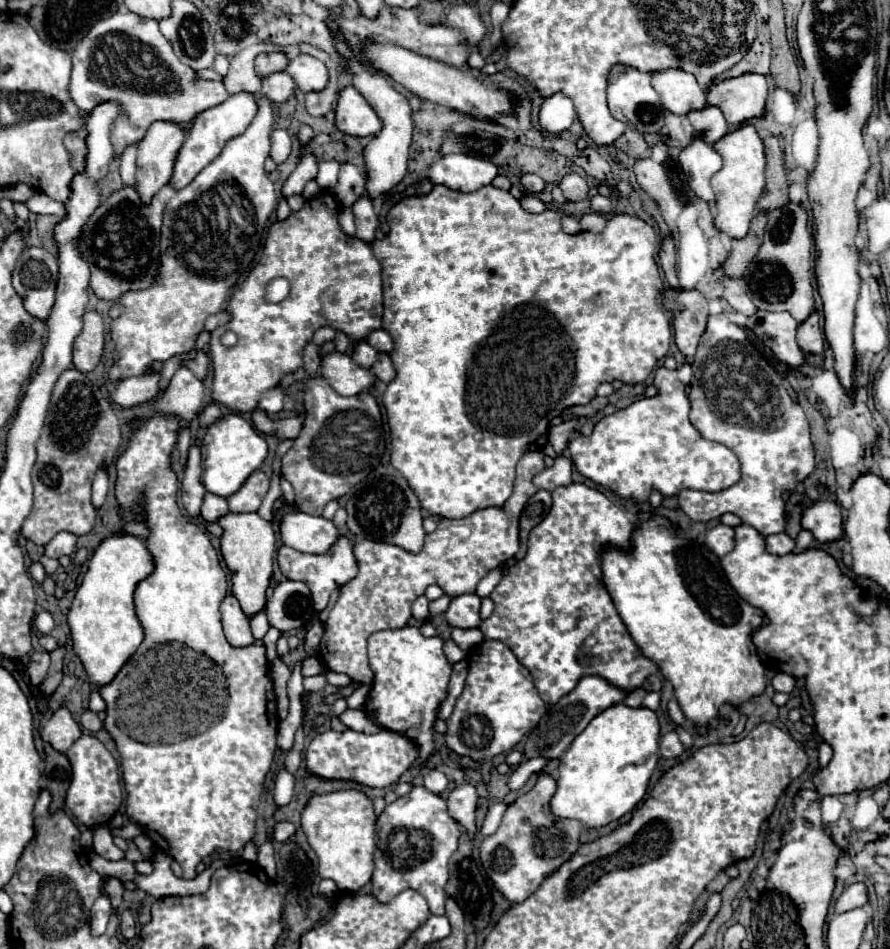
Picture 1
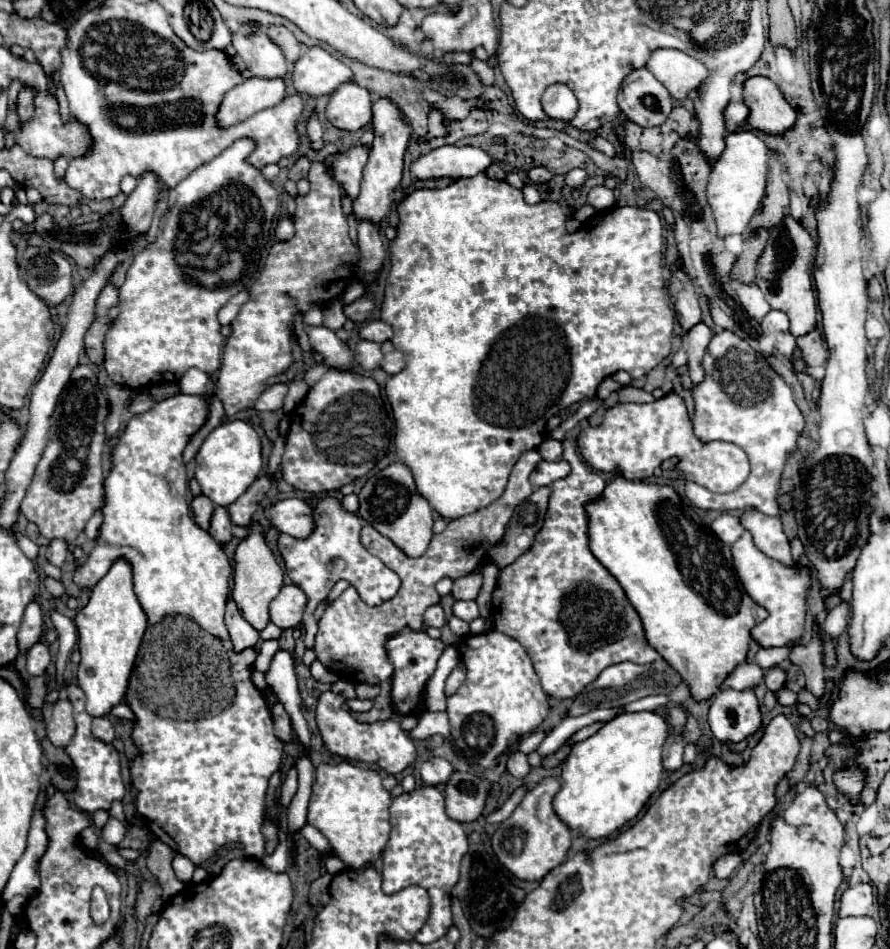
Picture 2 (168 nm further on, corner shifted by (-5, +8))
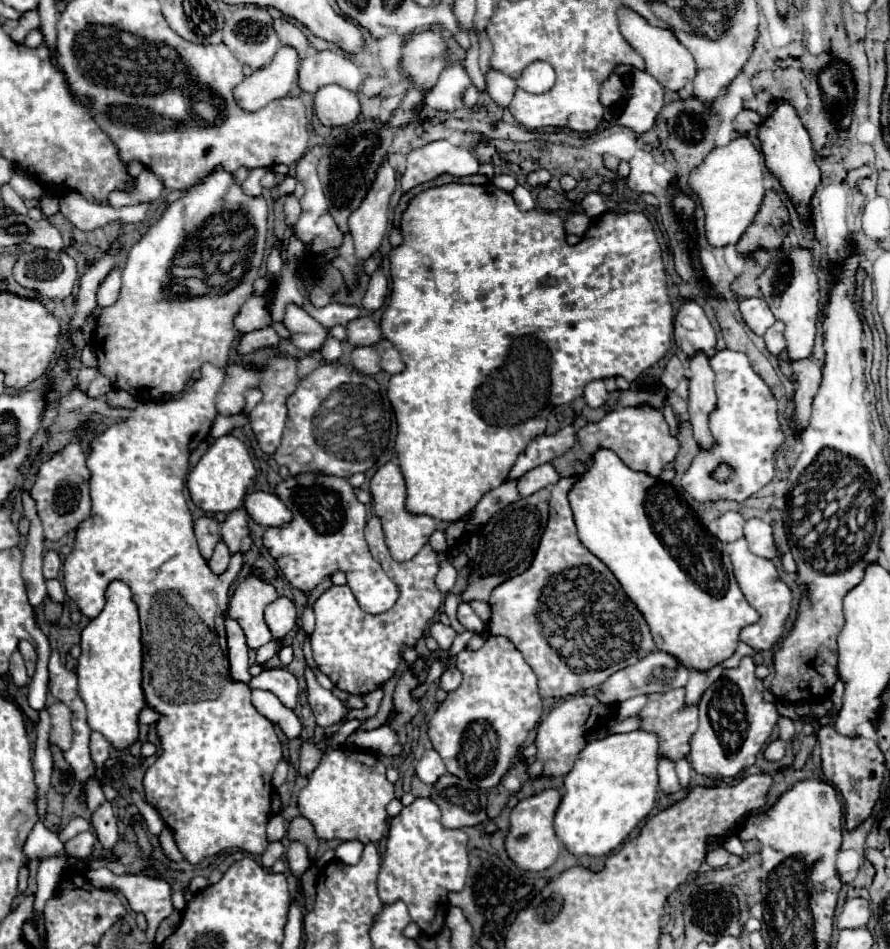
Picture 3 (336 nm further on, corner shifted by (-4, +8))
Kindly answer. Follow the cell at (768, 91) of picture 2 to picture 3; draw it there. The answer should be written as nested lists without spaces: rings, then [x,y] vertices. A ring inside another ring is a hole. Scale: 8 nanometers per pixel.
[[[784,99],[774,101],[774,111],[766,119],[762,119],[762,123],[758,127],[758,139],[762,143],[766,167],[780,179],[784,191],[794,201],[802,219],[808,219],[810,197],[812,197],[814,189],[818,187],[820,169],[816,165],[816,157],[814,157],[814,151],[810,145],[808,131],[804,129],[804,125],[800,123],[800,117],[796,115],[794,107],[788,101],[784,101]]]

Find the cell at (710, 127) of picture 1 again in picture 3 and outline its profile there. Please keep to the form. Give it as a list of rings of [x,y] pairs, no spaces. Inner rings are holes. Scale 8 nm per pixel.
[[[742,109],[736,117],[734,117],[734,129],[738,133],[748,133],[750,129],[758,127],[762,121],[762,117],[756,113],[756,111],[750,111],[750,109]]]

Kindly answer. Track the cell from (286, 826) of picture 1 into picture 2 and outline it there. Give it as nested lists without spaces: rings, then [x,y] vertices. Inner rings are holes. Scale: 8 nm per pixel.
[[[305,825],[303,827],[303,831],[301,831],[301,835],[319,851],[319,853],[323,853],[323,855],[335,855],[333,853],[333,849],[331,849],[331,845],[329,845],[329,841],[315,829],[315,827],[311,827],[311,825]]]

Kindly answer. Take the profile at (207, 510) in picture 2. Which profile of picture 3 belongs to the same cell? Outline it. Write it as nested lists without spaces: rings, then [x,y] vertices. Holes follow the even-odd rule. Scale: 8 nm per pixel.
[[[202,515],[196,523],[194,523],[194,531],[196,531],[196,539],[198,539],[198,547],[202,551],[202,555],[206,559],[210,559],[212,551],[214,551],[214,545],[216,541],[220,539],[220,525],[208,517],[208,515]]]

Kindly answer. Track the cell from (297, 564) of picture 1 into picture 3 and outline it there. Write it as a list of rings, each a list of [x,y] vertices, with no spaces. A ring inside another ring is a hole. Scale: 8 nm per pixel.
[[[296,475],[276,487],[276,495],[290,507],[294,519],[286,527],[270,527],[264,533],[264,547],[296,589],[310,593],[318,583],[336,571],[344,571],[360,607],[368,613],[384,613],[398,599],[396,583],[370,555],[364,539],[366,507],[358,503],[348,479],[328,475]]]

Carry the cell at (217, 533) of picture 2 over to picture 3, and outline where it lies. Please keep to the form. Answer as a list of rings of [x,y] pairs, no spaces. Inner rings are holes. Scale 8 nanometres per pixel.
[[[222,539],[216,543],[216,547],[214,547],[214,553],[212,553],[212,559],[208,561],[210,563],[210,567],[212,567],[212,571],[214,573],[222,573],[226,567],[228,567],[228,561],[230,561],[230,549],[226,547],[226,543],[222,543]]]

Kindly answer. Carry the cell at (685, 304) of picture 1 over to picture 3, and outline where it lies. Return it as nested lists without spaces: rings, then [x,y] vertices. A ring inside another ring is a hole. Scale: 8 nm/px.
[[[704,351],[690,357],[690,385],[688,385],[688,415],[694,427],[694,437],[700,447],[712,445],[712,435],[708,429],[708,415],[714,411],[714,371],[708,365]]]

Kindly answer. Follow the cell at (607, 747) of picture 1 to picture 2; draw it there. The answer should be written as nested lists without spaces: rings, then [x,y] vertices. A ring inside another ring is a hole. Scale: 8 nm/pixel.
[[[651,711],[621,713],[593,737],[575,743],[563,763],[563,787],[553,799],[557,817],[577,835],[603,839],[633,821],[649,797],[657,791],[663,765],[661,747],[667,739],[667,723]]]

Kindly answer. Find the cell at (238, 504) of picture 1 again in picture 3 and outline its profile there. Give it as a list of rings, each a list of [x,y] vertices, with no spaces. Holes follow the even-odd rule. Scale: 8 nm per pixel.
[[[238,507],[236,511],[228,513],[226,521],[222,523],[222,539],[228,545],[230,553],[240,551],[240,541],[244,535],[248,535],[248,513],[244,507]]]

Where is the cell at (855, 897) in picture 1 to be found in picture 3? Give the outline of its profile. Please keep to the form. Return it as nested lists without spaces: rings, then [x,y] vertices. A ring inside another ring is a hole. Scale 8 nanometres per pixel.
[[[862,897],[848,899],[842,913],[836,919],[838,929],[854,929],[854,927],[866,927],[870,919],[870,907],[868,901]]]

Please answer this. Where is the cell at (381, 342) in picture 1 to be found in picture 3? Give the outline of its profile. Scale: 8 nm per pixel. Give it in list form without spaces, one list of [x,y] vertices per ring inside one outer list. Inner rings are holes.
[[[358,317],[358,319],[350,321],[348,327],[346,327],[346,331],[348,331],[348,341],[354,347],[376,345],[382,339],[380,327],[370,317]]]

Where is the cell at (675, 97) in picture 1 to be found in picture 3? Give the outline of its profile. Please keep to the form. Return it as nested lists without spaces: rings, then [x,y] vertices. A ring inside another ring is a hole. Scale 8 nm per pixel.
[[[620,9],[618,17],[620,17],[620,31],[622,31],[624,39],[644,57],[646,71],[652,77],[656,77],[662,83],[662,87],[666,87],[670,91],[680,91],[682,87],[686,87],[688,83],[694,81],[694,75],[698,73],[694,57],[684,45],[678,43],[678,39],[672,35],[672,31],[648,25],[638,13],[634,13],[630,9]]]

